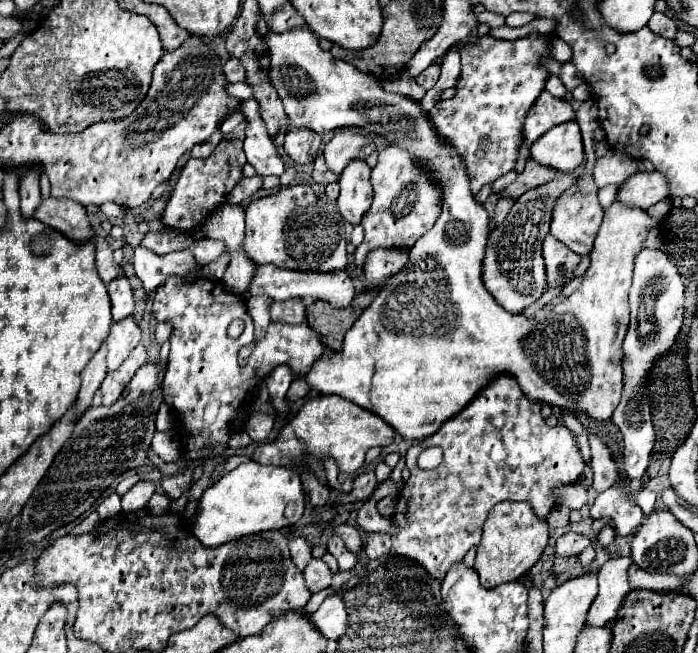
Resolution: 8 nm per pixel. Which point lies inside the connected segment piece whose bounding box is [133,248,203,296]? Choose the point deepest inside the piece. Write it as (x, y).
(152, 270)

